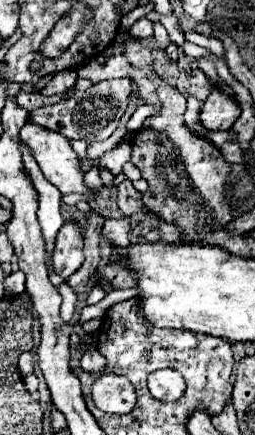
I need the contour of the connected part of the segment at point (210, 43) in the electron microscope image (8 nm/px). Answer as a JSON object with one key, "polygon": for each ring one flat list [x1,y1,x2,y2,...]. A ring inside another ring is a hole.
{"polygon":[[185,31,184,36,187,41,195,43,195,45,199,45,199,47,205,47,209,53,213,53,213,55,217,55,217,57,223,57,223,55,225,55,223,43,221,43,219,39,215,39,215,37,205,37,205,35,199,35,199,33,195,33,195,31]]}

